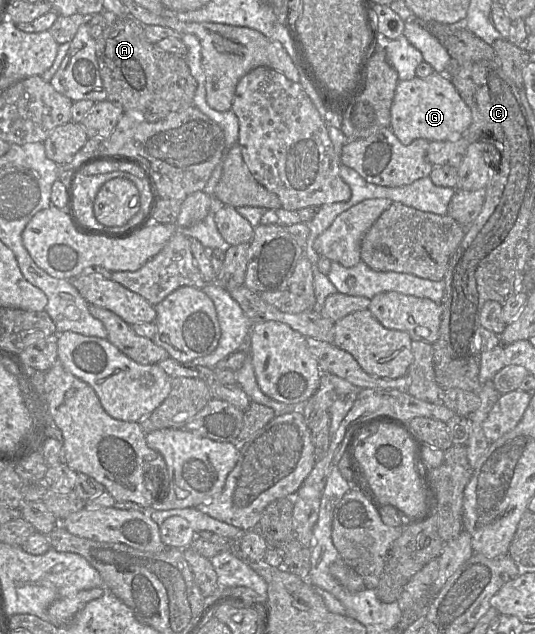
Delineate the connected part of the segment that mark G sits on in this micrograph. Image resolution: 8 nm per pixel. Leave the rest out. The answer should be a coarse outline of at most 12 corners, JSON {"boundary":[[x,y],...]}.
{"boundary":[[446,74],[398,82],[390,127],[403,145],[455,140],[471,109]]}

